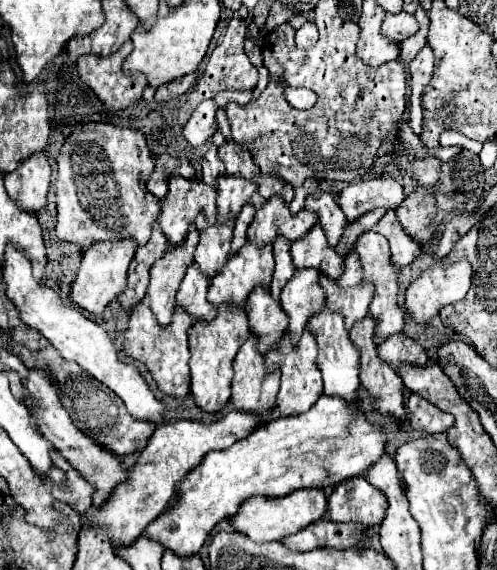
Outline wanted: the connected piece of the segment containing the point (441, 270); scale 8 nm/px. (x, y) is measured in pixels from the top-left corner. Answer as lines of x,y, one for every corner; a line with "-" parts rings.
448,257
436,259
406,289
406,309
418,323
428,323
440,311
440,307
464,299
464,295
470,289
470,281
472,281
472,265
468,261
450,263

